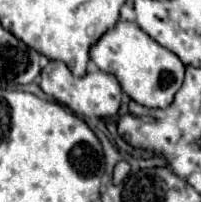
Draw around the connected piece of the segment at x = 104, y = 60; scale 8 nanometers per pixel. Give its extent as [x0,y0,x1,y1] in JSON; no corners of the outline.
[91,21,185,107]

